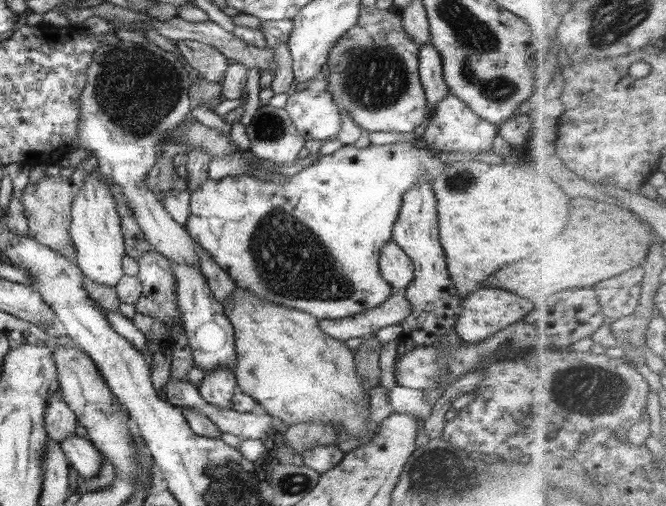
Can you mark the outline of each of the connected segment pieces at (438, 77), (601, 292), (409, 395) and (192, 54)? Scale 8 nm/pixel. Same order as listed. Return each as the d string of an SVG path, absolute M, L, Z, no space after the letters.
M422 45L418 49L419 78L425 91L426 103L428 103L428 115L434 111L434 105L444 99L449 92L443 78L442 57L434 45Z
M640 265L637 268L628 270L628 272L625 272L620 277L616 276L610 278L595 286L596 291L598 291L598 297L600 297L600 302L604 307L604 312L610 321L634 314L634 312L638 310L638 306L640 306L641 303L643 284L646 275L647 269L644 265Z
M396 385L388 392L388 404L393 413L414 416L417 420L426 421L433 410L433 405L424 400L424 392Z
M177 40L178 50L191 68L209 82L221 83L230 63L216 48L197 40Z

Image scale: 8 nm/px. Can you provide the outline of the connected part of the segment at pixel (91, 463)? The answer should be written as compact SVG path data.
M72 434L59 442L61 450L65 453L68 465L73 467L80 477L87 480L98 473L101 466L99 458L100 452L95 445L87 440L87 437L80 437Z

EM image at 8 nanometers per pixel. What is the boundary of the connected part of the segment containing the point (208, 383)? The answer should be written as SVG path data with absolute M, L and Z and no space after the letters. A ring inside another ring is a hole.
M218 365L216 369L205 373L198 390L206 403L220 409L232 408L232 395L238 390L234 371Z

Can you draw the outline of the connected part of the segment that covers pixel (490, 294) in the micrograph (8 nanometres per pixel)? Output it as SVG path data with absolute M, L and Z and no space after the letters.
M481 286L461 300L461 308L457 315L454 335L463 343L478 343L490 335L518 322L525 317L536 305L536 302L524 298L502 287Z

